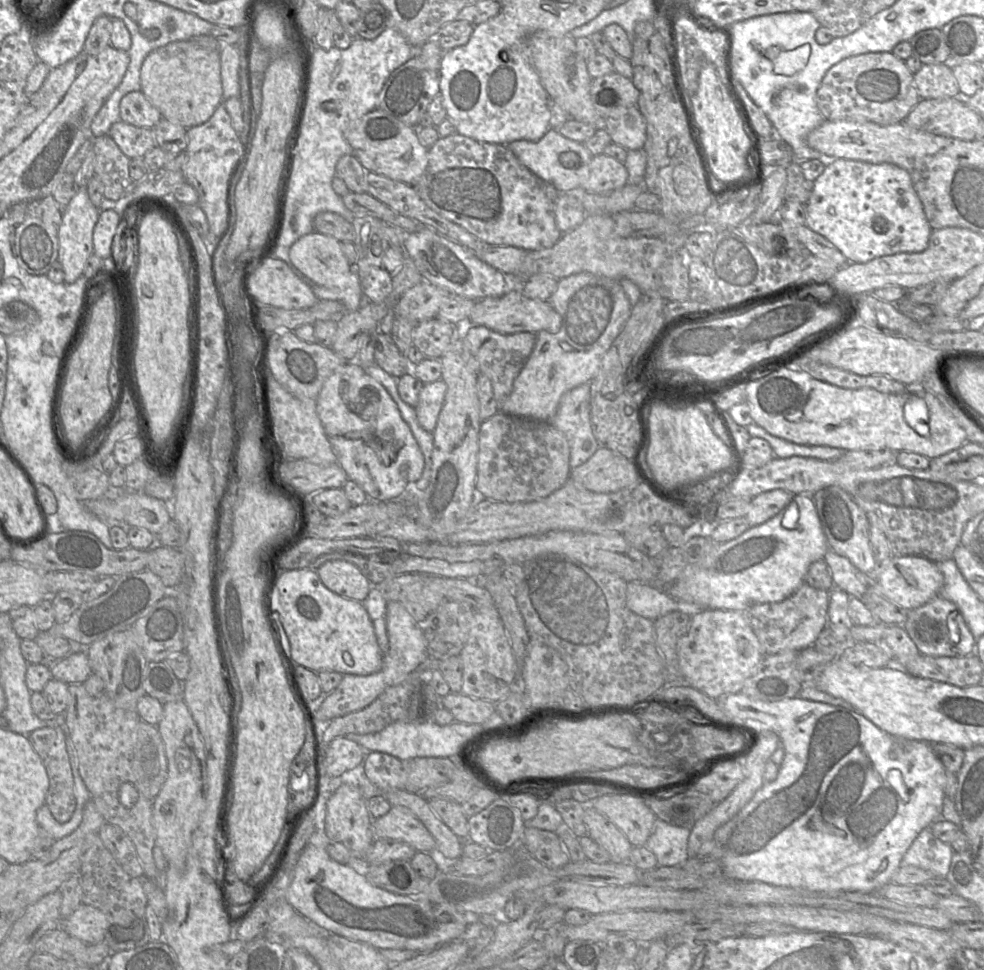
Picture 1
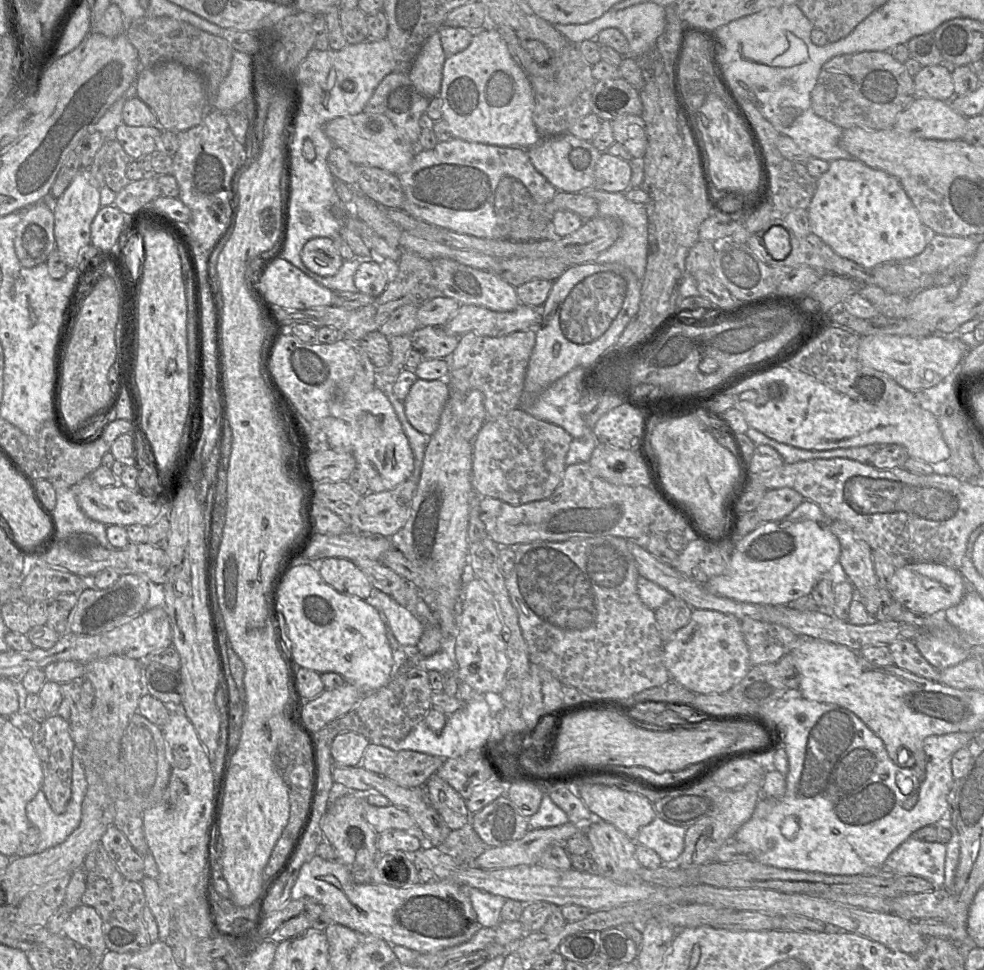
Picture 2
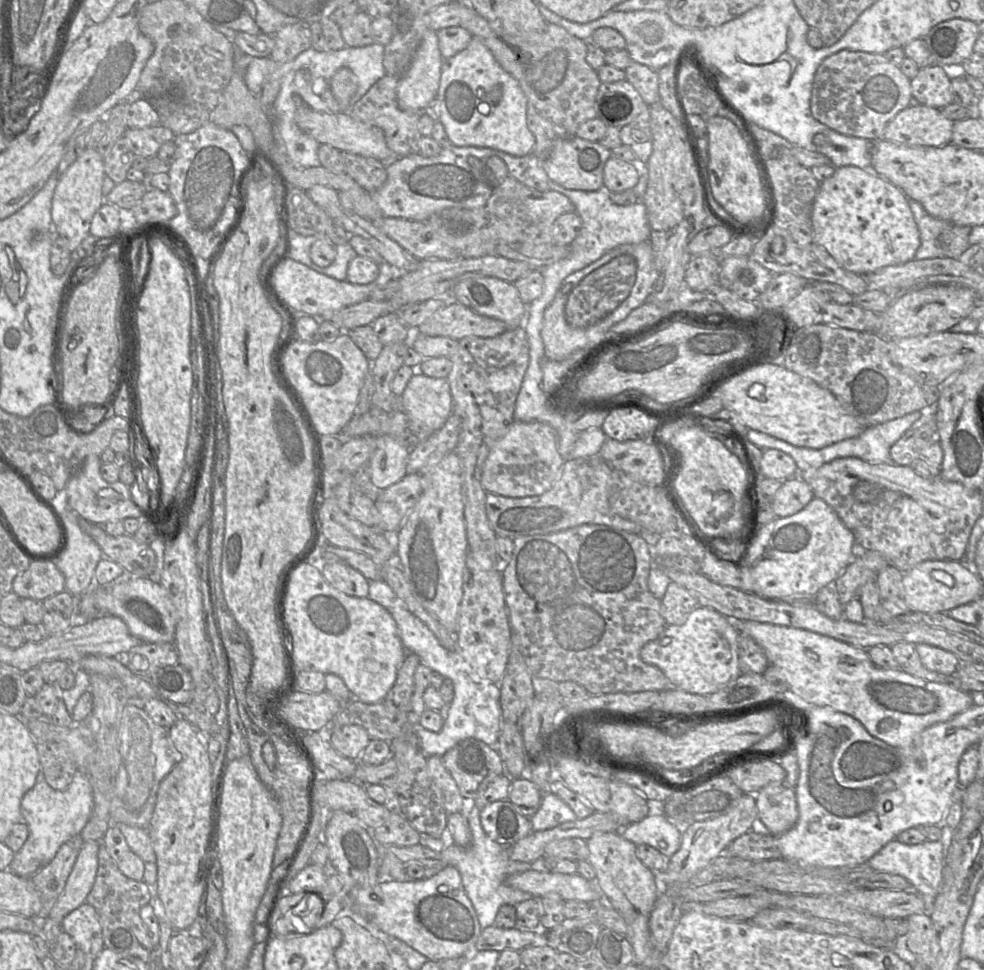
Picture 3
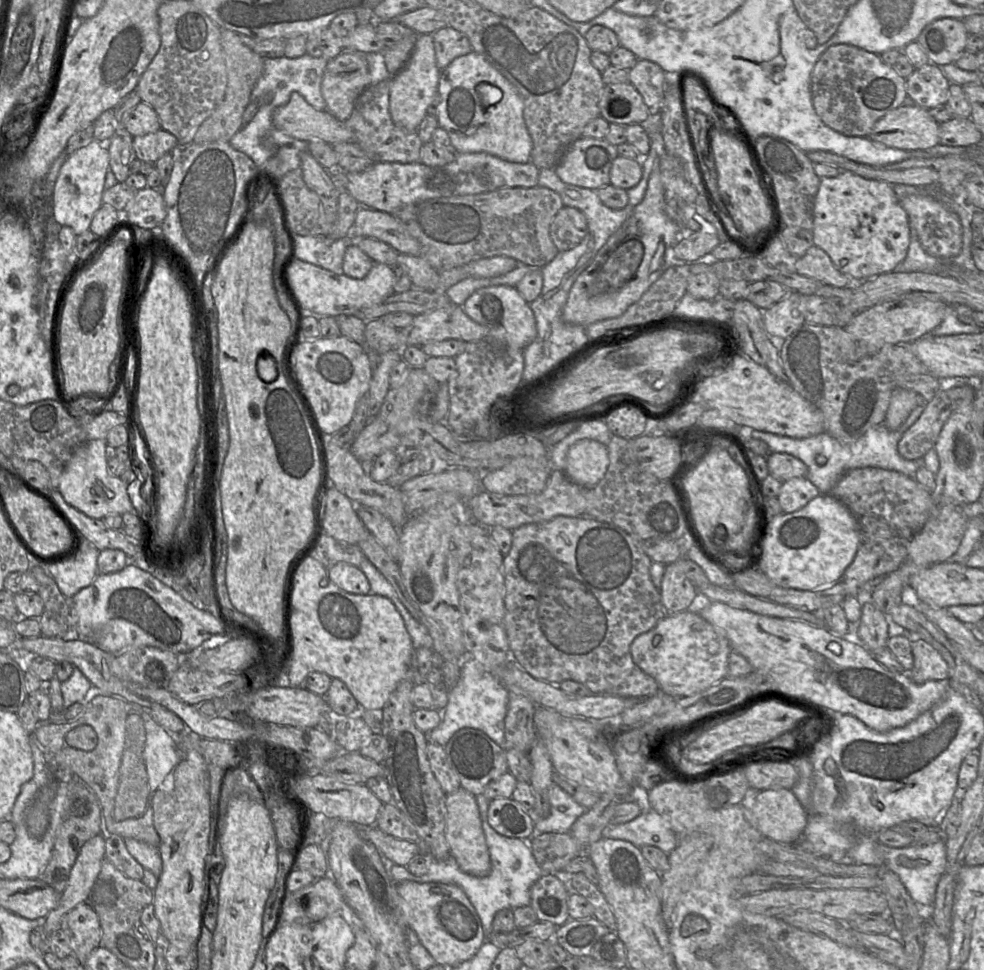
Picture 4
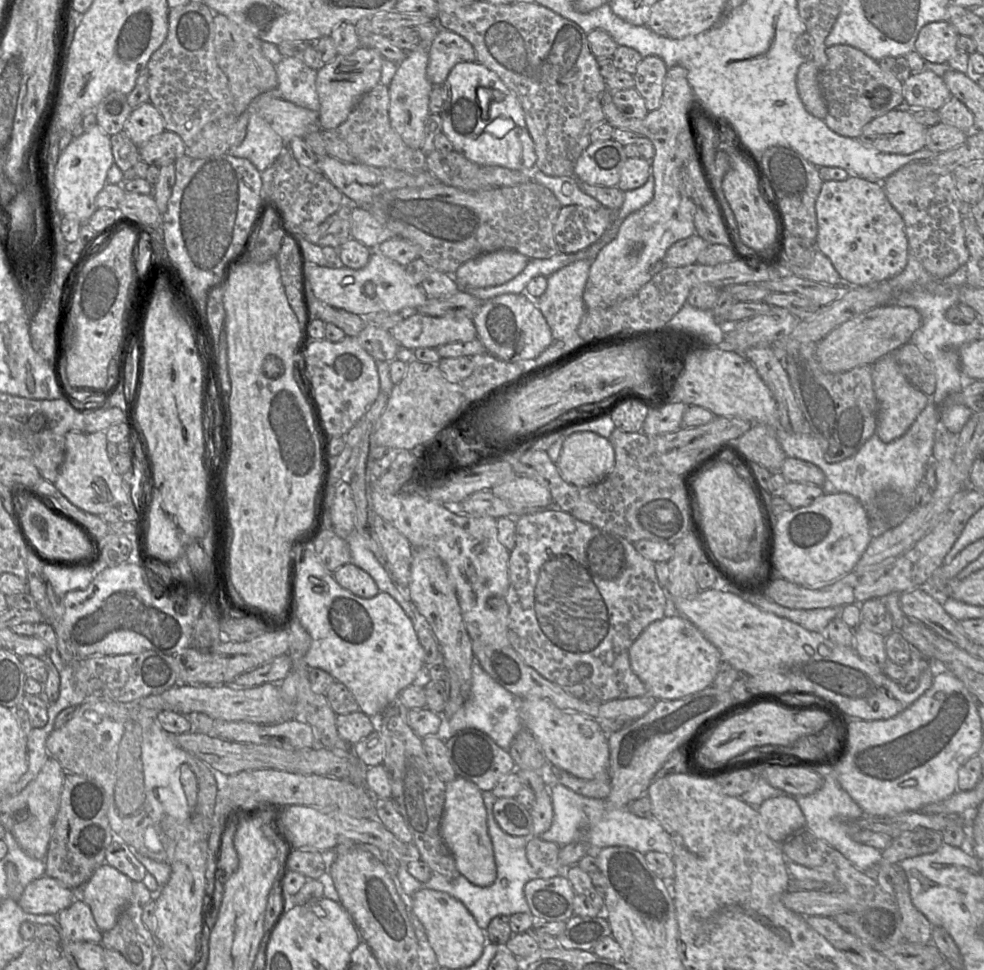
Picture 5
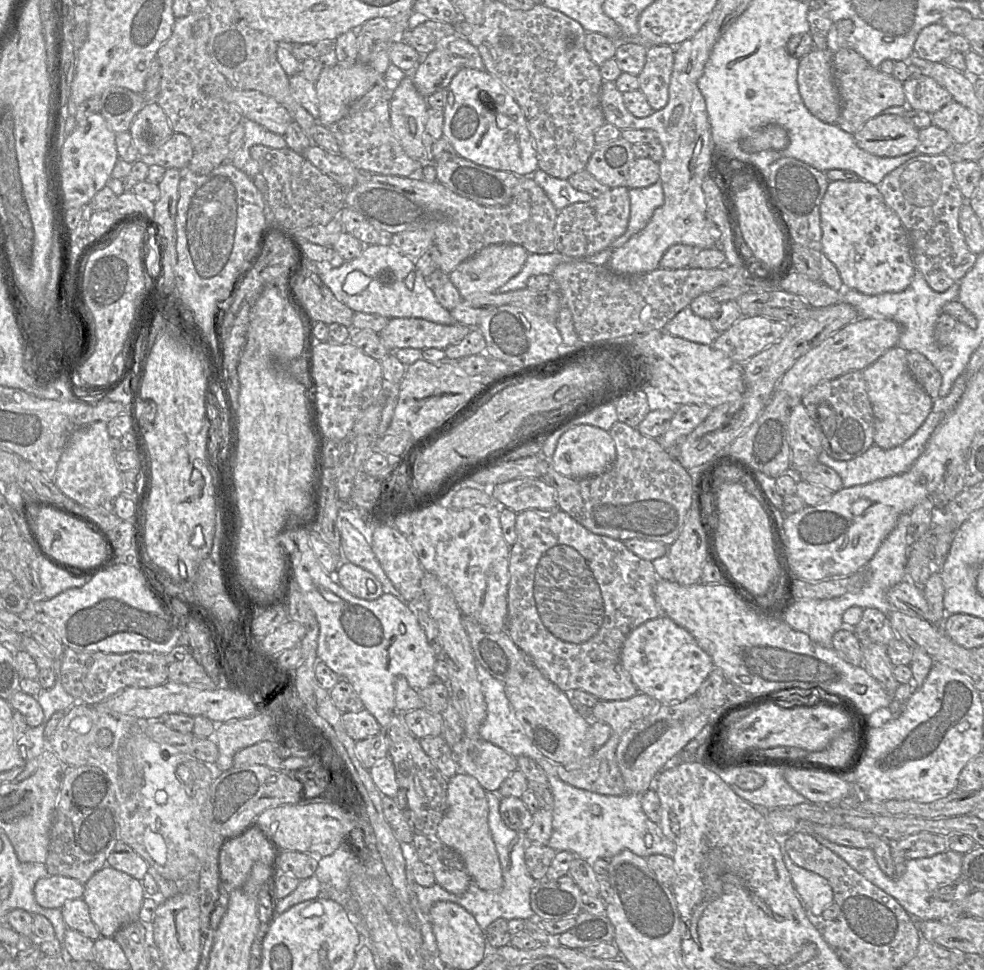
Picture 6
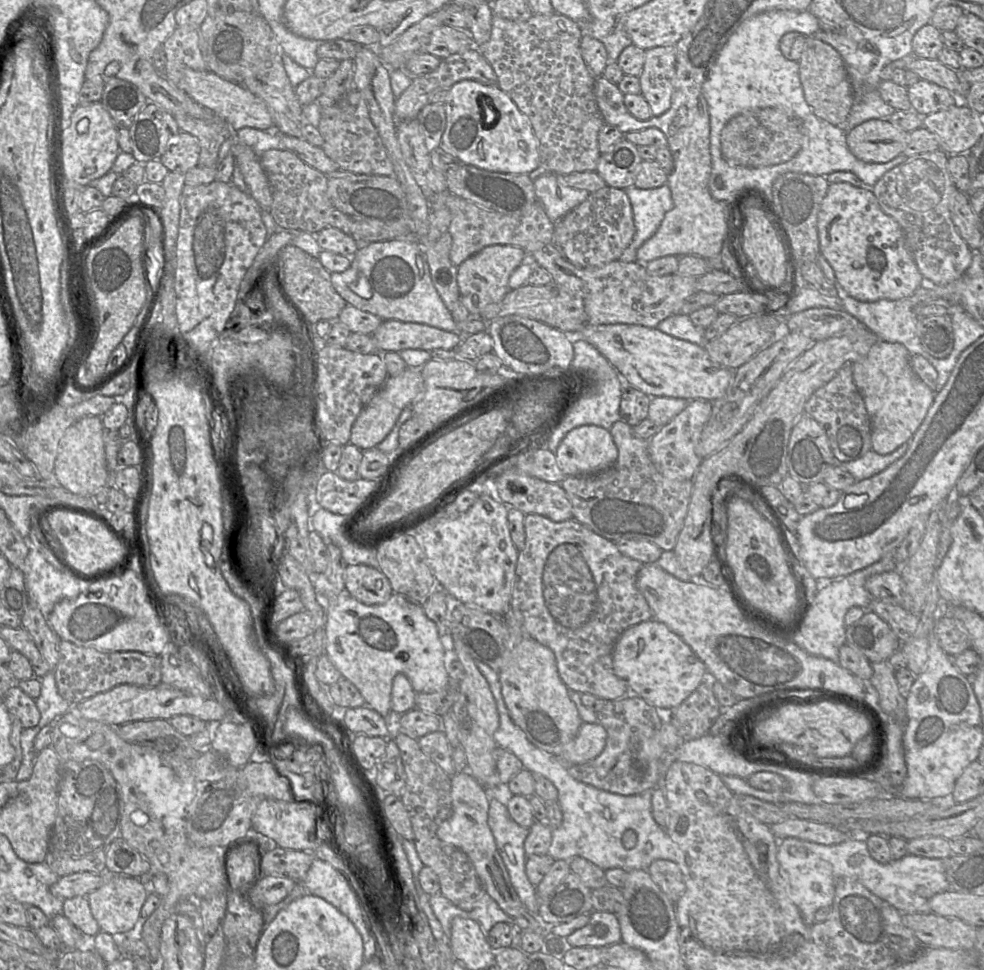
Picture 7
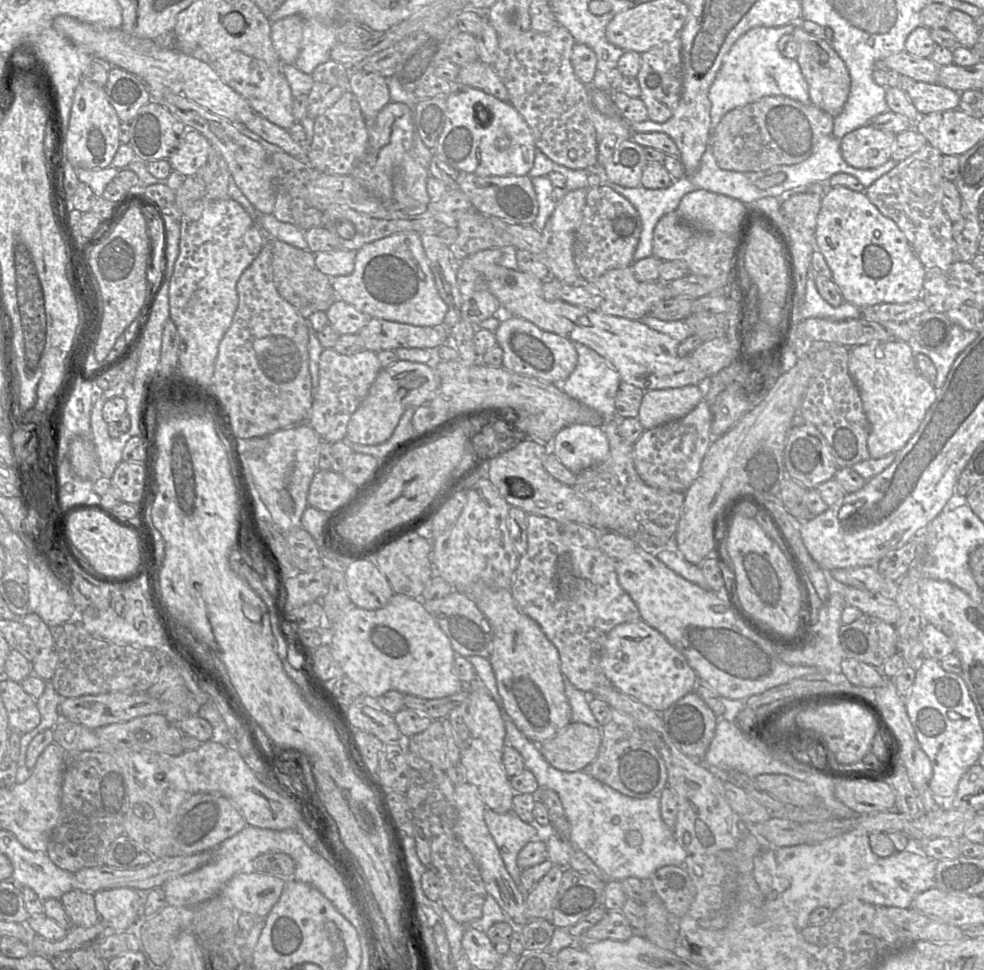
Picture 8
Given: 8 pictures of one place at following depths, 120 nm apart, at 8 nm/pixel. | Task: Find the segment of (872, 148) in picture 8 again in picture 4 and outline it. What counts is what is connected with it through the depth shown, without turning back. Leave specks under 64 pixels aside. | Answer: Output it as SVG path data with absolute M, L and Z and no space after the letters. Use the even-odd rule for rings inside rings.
M900 106L880 118L868 138L889 148L927 150L939 144L939 124L919 106Z

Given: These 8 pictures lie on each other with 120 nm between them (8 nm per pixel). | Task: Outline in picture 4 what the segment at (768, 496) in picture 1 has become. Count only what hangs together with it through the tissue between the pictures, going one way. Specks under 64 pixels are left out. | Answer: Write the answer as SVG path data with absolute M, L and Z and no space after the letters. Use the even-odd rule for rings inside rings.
M806 477L782 482L777 499L783 513L795 512L820 495L819 489Z

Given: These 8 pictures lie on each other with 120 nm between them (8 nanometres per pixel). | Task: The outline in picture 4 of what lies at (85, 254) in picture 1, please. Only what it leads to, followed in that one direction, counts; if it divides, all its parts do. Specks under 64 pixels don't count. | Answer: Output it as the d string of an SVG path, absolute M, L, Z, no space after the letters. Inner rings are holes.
M95 139L68 155L60 169L52 194L53 214L61 226L71 227L76 236L89 229L93 216L102 206L102 193L108 169L107 144Z

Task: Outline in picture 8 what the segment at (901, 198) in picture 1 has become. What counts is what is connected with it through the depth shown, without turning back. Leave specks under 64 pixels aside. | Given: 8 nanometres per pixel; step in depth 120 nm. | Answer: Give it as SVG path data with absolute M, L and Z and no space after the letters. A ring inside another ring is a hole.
M843 186L828 188L821 198L814 235L815 249L824 256L844 301L859 309L885 303L905 304L921 298L926 268L916 256L903 232L870 202L865 192Z

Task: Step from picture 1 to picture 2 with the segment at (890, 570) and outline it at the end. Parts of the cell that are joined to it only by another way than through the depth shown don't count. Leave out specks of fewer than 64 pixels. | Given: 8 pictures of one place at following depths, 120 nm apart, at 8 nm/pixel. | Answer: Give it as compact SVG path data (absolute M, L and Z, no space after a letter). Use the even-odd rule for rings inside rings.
M933 562L910 564L896 569L888 585L888 591L895 601L905 609L927 615L942 614L960 603L967 588L966 581L957 569Z

